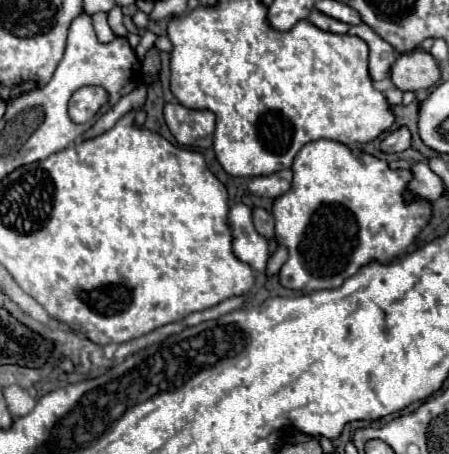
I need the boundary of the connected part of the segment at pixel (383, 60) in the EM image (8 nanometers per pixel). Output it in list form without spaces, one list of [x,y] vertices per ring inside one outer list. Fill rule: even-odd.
[[[367,24],[351,26],[349,34],[359,36],[369,46],[369,76],[371,76],[371,80],[387,78],[389,68],[397,58],[397,52],[391,48],[391,44],[385,42],[381,36],[377,36]]]

